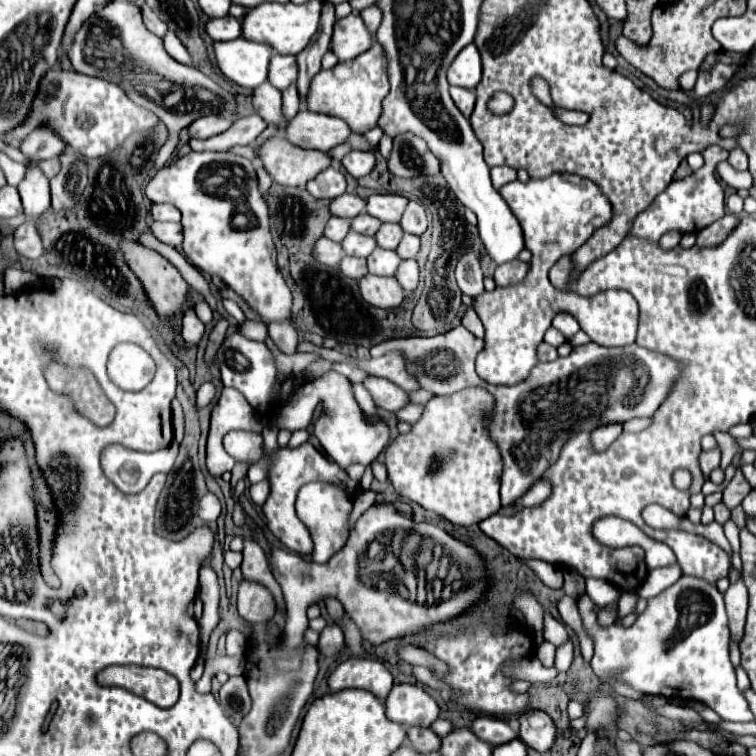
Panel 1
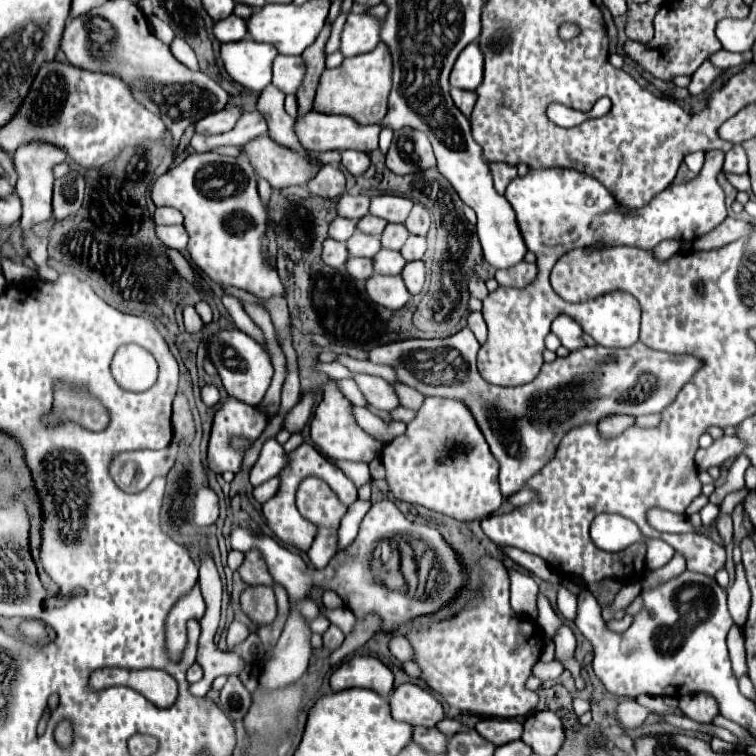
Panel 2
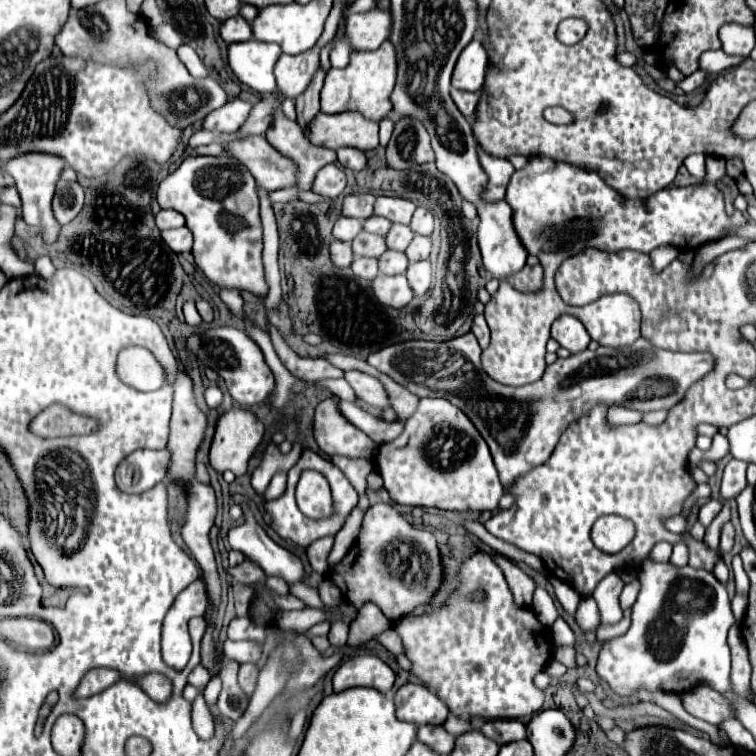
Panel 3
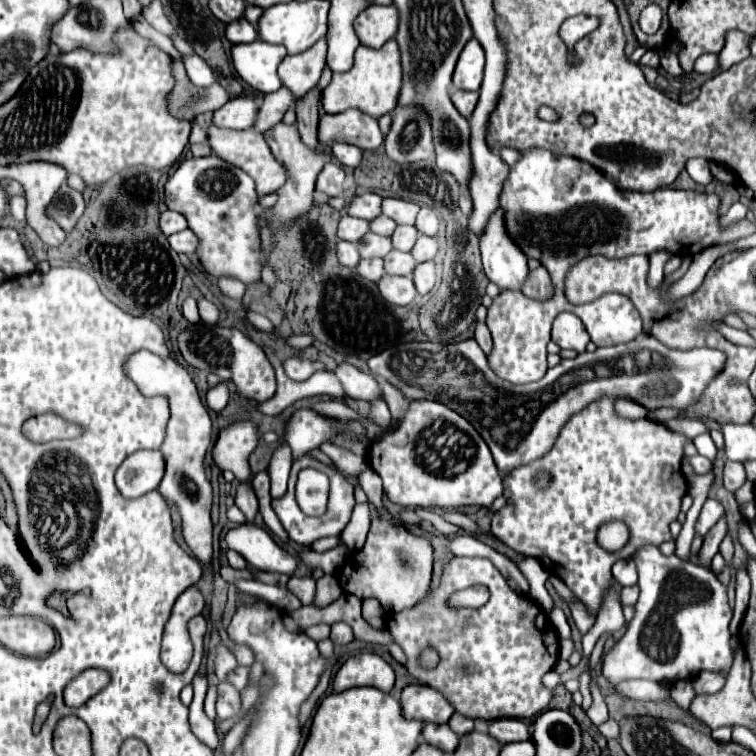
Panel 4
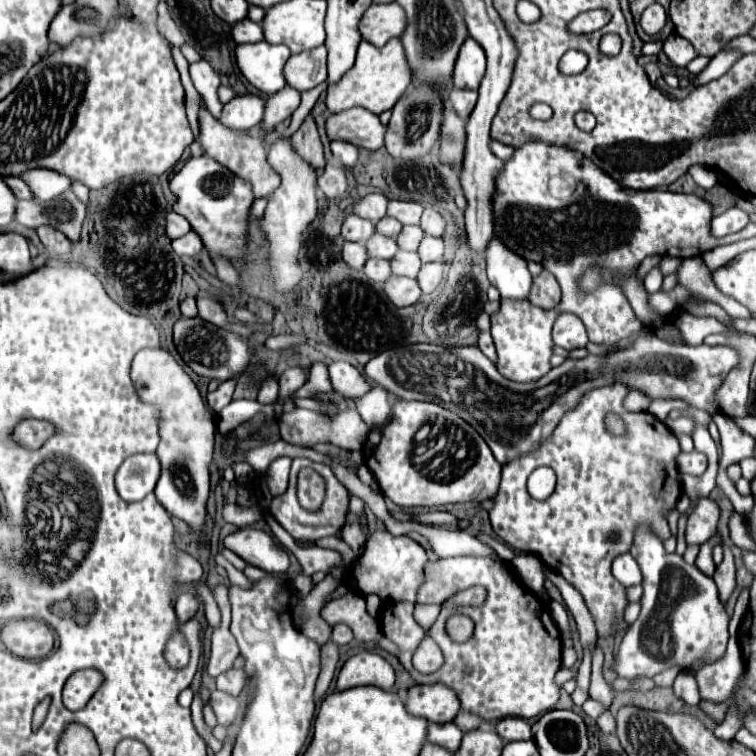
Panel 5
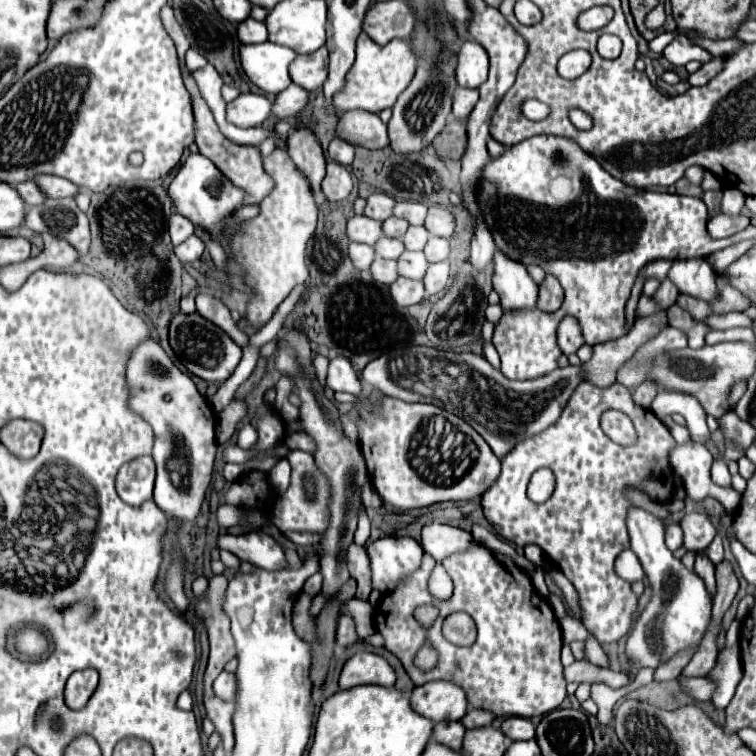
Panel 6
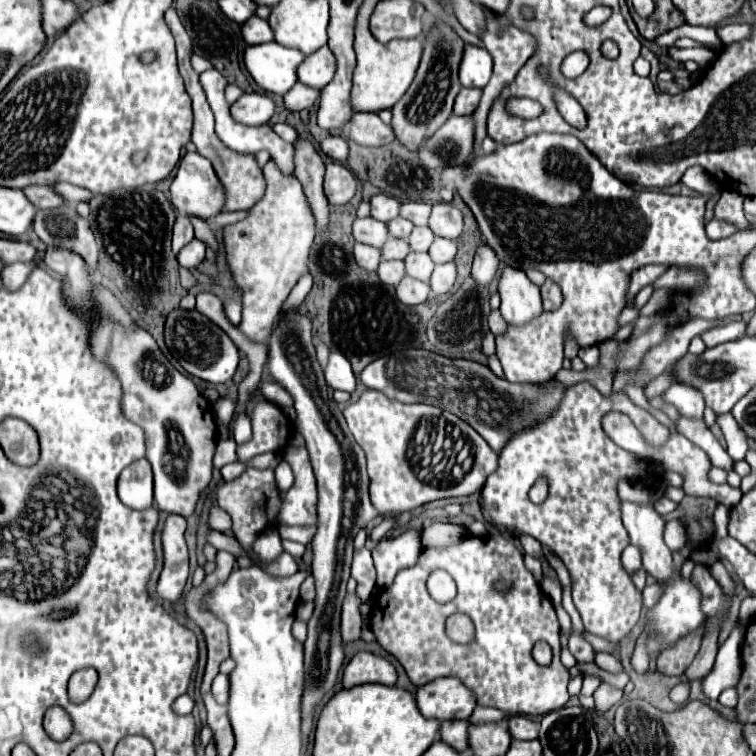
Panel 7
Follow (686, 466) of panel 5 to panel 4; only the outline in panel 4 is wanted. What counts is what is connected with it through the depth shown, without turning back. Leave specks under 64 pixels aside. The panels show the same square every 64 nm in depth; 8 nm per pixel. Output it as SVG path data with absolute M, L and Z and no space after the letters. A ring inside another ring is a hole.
M694 456L694 458L690 458L690 464L692 464L692 468L694 468L698 474L708 474L708 472L712 470L712 462L710 462L708 458L704 458L704 456Z

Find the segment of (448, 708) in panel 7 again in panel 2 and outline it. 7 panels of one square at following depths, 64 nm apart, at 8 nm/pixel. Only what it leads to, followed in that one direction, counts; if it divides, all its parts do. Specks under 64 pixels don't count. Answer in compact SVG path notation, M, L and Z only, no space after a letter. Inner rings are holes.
M402 684L392 692L390 714L410 726L430 728L444 718L444 708L428 690L416 684Z

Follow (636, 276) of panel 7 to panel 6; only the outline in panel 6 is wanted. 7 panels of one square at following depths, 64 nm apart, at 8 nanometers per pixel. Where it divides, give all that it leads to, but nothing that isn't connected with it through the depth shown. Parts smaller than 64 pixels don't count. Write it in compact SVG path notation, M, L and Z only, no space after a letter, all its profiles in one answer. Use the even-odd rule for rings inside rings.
M657 260L640 270L639 276L647 278L658 278L660 281L666 278L668 271L670 270L673 261L671 260Z

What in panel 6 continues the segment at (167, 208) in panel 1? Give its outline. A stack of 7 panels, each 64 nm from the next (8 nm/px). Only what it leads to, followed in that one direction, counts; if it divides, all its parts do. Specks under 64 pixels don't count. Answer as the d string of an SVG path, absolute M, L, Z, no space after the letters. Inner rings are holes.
M172 214L170 216L170 236L172 236L172 244L180 244L190 234L194 234L194 224L188 218L180 216L180 214Z

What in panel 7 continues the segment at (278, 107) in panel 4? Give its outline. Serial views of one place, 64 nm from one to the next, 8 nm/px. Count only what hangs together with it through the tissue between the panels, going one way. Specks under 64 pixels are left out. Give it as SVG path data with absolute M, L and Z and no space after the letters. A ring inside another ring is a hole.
M294 84L286 94L284 94L284 108L288 112L300 112L300 110L306 110L310 108L316 98L320 96L318 94L320 90L314 90L314 88L308 88L304 84Z

